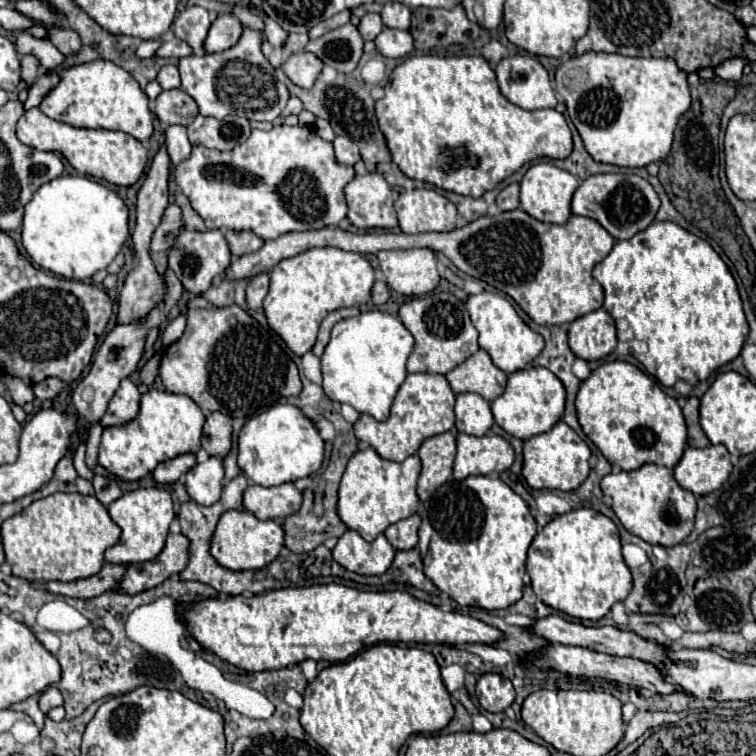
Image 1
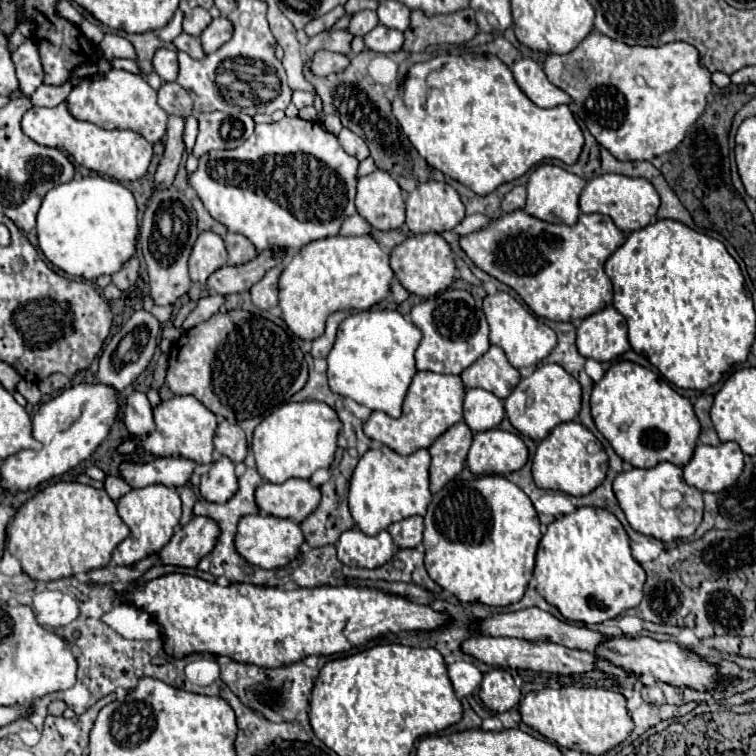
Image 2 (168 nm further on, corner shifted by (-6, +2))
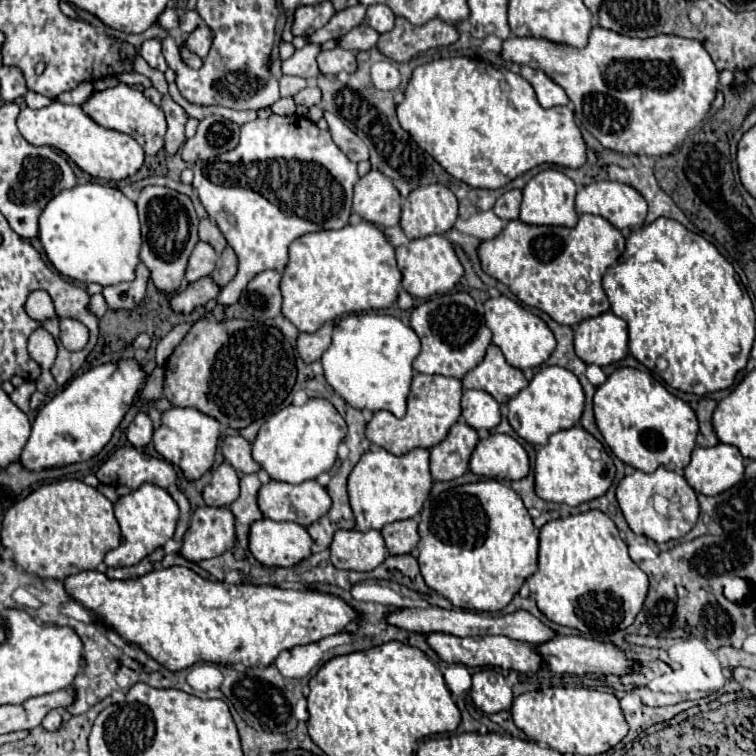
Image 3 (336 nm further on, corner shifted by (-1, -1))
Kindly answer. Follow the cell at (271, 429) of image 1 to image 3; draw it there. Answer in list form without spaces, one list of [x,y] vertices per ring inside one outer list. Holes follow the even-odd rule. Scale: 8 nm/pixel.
[[[309,399],[305,405],[283,407],[259,429],[253,443],[253,459],[275,481],[303,483],[329,471],[337,459],[337,447],[347,433],[347,425],[337,409],[325,399]]]

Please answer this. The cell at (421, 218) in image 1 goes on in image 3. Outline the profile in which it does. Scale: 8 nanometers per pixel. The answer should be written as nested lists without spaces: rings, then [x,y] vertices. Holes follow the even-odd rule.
[[[425,185],[417,187],[409,193],[409,197],[403,203],[401,213],[401,229],[409,239],[419,239],[427,235],[443,235],[447,233],[453,223],[457,221],[457,197],[445,187],[445,185]]]

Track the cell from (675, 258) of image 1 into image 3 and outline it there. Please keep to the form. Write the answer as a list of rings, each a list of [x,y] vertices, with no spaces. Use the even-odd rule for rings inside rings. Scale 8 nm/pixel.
[[[657,219],[653,221],[651,225],[643,225],[635,231],[631,231],[631,237],[627,239],[627,247],[625,247],[625,253],[617,259],[615,265],[611,265],[605,275],[603,275],[603,289],[611,301],[611,311],[625,319],[627,325],[629,325],[629,351],[631,355],[643,363],[647,369],[655,371],[655,363],[659,357],[667,359],[667,369],[657,373],[671,389],[677,389],[677,391],[685,391],[685,393],[695,393],[695,395],[707,395],[707,393],[713,393],[713,391],[719,391],[719,389],[727,389],[733,385],[735,381],[735,375],[745,369],[747,365],[747,359],[749,359],[749,351],[751,351],[751,345],[755,341],[755,313],[753,313],[753,303],[747,295],[747,291],[743,289],[743,285],[739,283],[739,277],[733,269],[733,265],[715,249],[713,243],[709,243],[707,239],[703,239],[699,233],[693,233],[689,231],[687,227],[683,227],[679,221],[673,221],[673,219]]]

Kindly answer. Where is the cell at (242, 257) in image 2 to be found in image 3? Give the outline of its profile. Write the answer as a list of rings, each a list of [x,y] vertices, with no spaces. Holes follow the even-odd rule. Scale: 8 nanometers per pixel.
[[[227,245],[225,249],[223,249],[223,253],[219,255],[219,261],[217,261],[217,269],[211,273],[211,277],[223,287],[223,285],[227,285],[233,277],[235,277],[235,273],[237,273],[237,267],[239,267],[239,261],[237,261],[237,255],[235,255],[235,251]]]

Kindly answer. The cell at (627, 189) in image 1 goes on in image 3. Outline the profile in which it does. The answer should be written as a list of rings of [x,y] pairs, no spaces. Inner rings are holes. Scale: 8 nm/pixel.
[[[597,181],[583,187],[575,201],[577,213],[605,217],[613,227],[641,227],[647,217],[647,201],[631,185],[619,181]]]

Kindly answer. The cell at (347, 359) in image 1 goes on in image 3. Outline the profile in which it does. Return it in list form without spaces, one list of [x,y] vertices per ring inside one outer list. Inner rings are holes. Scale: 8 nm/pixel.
[[[353,313],[345,315],[333,329],[333,343],[323,353],[323,369],[327,383],[335,389],[337,395],[341,395],[351,407],[355,409],[369,409],[369,411],[389,411],[395,417],[405,415],[405,401],[409,393],[409,385],[413,379],[411,363],[415,355],[419,355],[421,343],[415,331],[409,325],[403,325],[397,317],[391,315],[379,315],[379,313]]]

